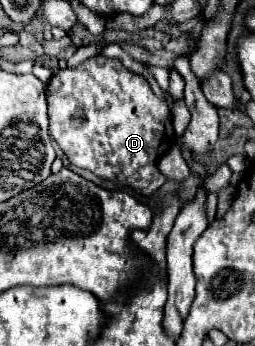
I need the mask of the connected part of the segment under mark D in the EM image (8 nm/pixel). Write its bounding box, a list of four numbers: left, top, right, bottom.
[47,56,175,196]

